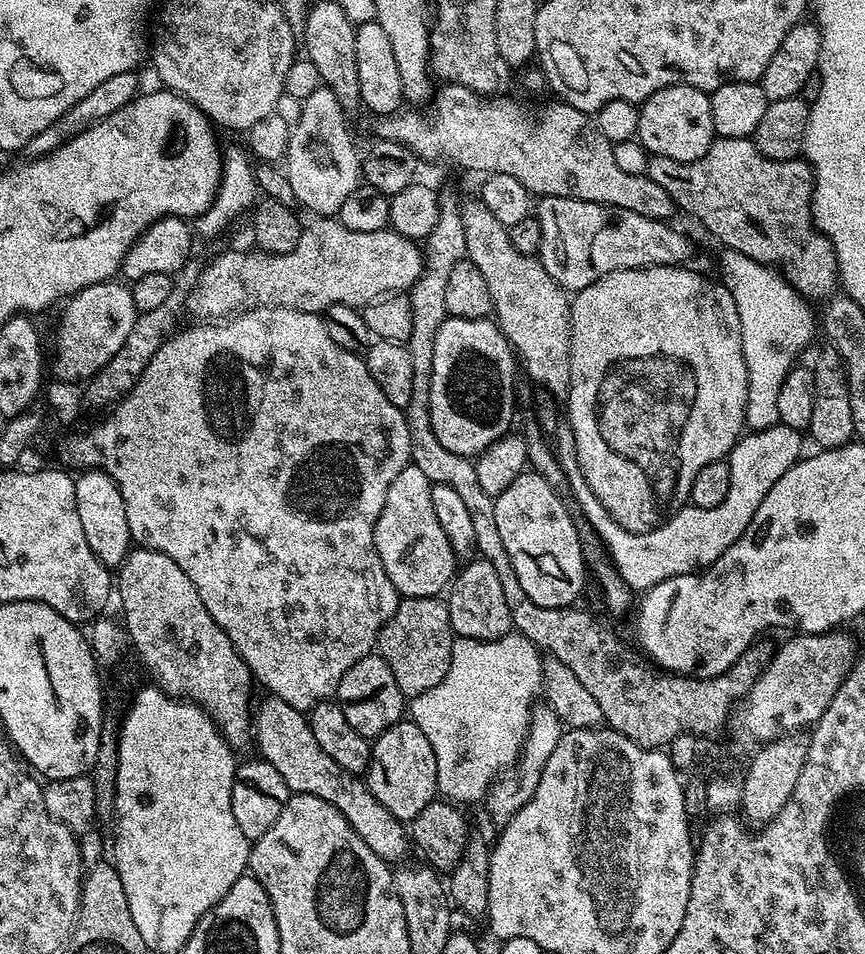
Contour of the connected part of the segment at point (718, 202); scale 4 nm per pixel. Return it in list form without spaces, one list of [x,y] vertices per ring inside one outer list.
[[[716,137],[710,150],[694,162],[677,162],[674,158],[651,155],[645,175],[662,186],[677,209],[702,222],[729,252],[741,252],[754,262],[779,270],[788,283],[809,301],[824,300],[838,292],[840,267],[836,251],[812,220],[812,165],[803,158],[776,161],[759,152],[755,139]]]

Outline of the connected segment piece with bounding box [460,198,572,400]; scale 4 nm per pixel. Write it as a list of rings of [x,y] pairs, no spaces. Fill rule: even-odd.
[[[478,198],[460,205],[462,230],[466,230],[466,258],[478,266],[490,289],[494,322],[502,330],[512,351],[534,384],[547,389],[553,399],[567,399],[570,382],[570,330],[572,306],[564,291],[536,256],[514,250],[508,228]]]

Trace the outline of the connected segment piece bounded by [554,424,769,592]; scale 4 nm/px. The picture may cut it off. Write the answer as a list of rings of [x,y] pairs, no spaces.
[[[567,424],[561,425],[555,434],[554,442],[556,457],[563,470],[567,489],[571,490],[581,514],[591,526],[589,529],[604,546],[612,565],[634,592],[645,592],[671,577],[685,576],[687,573],[707,568],[734,541],[740,540],[746,526],[752,524],[758,506],[769,493],[767,488],[729,488],[726,498],[719,506],[702,510],[696,505],[687,504],[650,531],[632,533],[613,519],[587,485],[585,475],[578,466],[572,428]]]

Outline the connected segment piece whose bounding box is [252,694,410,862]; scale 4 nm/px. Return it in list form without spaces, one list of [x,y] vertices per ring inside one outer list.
[[[268,694],[263,697],[265,700],[255,705],[254,719],[252,721],[252,735],[254,737],[254,748],[258,751],[259,759],[270,762],[274,770],[278,770],[282,782],[286,782],[289,793],[314,794],[322,798],[322,802],[330,802],[350,826],[382,858],[385,862],[400,860],[410,852],[410,836],[405,825],[395,820],[370,794],[367,783],[359,775],[342,770],[322,746],[318,746],[318,738],[314,738],[314,730],[310,730],[308,718],[305,713],[300,712],[294,706],[286,706],[282,698]]]

